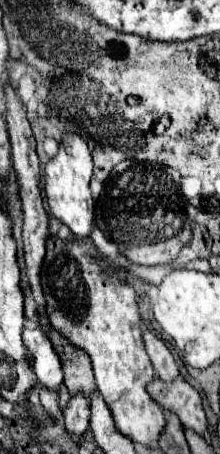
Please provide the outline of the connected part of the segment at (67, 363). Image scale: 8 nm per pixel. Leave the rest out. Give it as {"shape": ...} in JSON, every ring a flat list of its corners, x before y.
{"shape":[[56,329,50,331,50,341,52,341,56,353,60,355,62,369,64,369,64,385,66,385,70,397,82,393,90,401,92,393,98,391,90,357,86,357,86,353,82,353,80,349,70,347,70,343,66,339,62,339,62,335,56,333]]}

